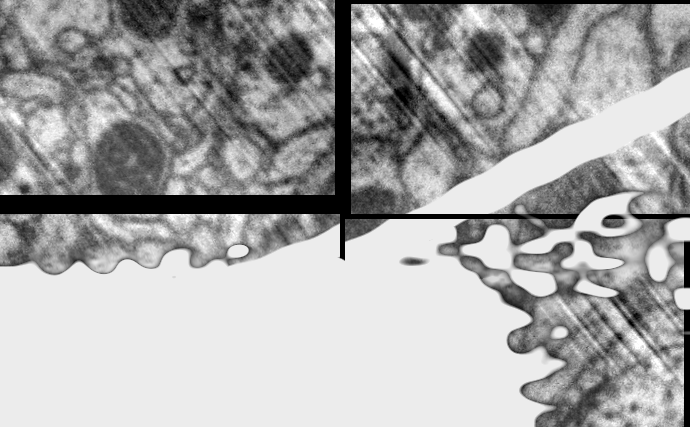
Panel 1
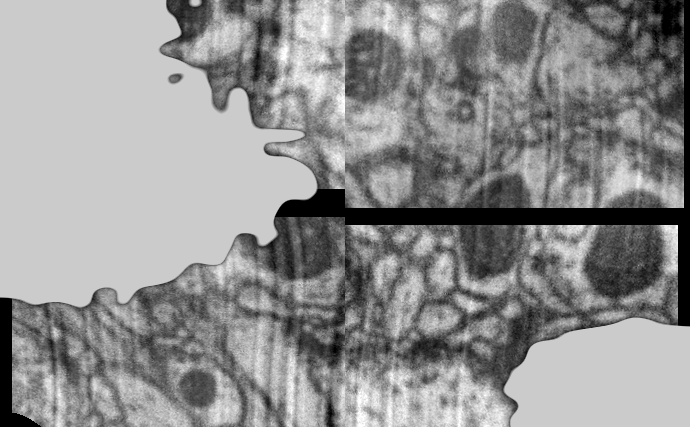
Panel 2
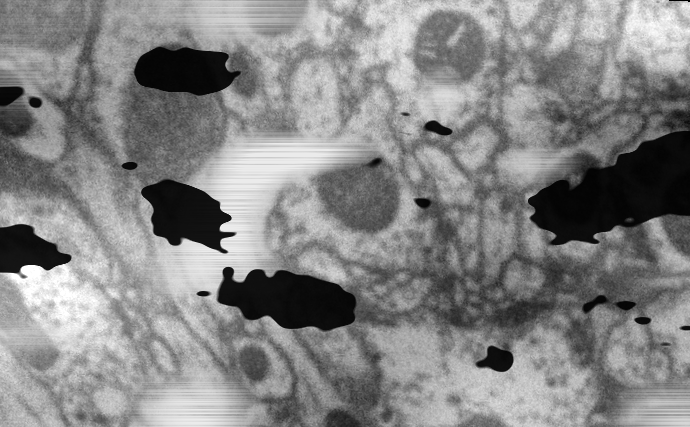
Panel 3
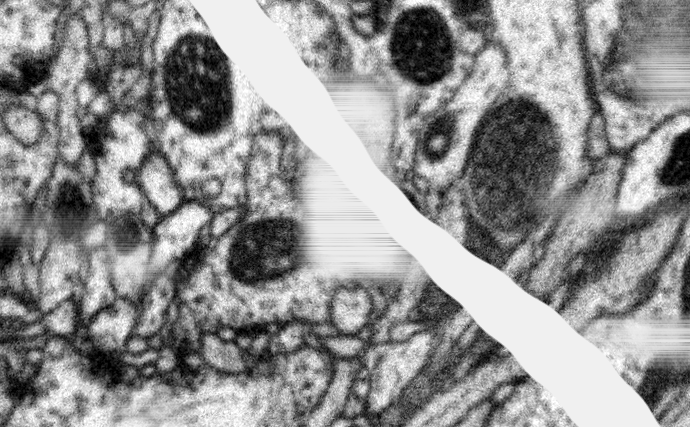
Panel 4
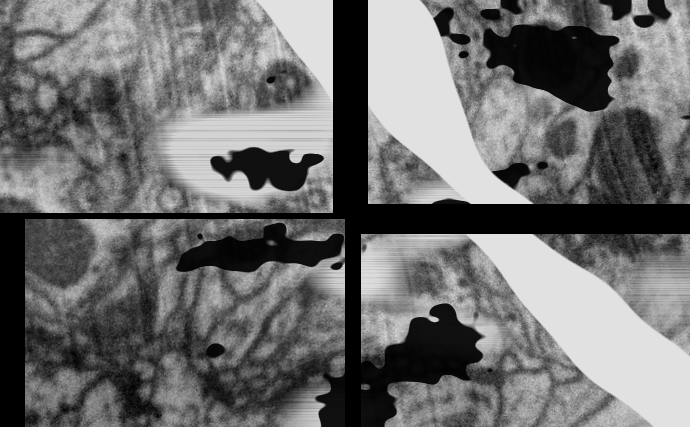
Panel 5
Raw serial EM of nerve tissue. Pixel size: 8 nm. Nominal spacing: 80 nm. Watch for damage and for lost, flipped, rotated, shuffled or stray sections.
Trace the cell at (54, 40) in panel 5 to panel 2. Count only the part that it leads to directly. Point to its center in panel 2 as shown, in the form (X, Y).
(604, 17)

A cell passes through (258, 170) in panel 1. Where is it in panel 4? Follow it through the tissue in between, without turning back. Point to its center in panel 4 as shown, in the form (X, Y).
(156, 180)

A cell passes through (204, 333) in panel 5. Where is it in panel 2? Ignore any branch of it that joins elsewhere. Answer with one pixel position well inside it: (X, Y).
(439, 267)

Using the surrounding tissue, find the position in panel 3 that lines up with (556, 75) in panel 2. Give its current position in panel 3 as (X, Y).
(638, 62)

